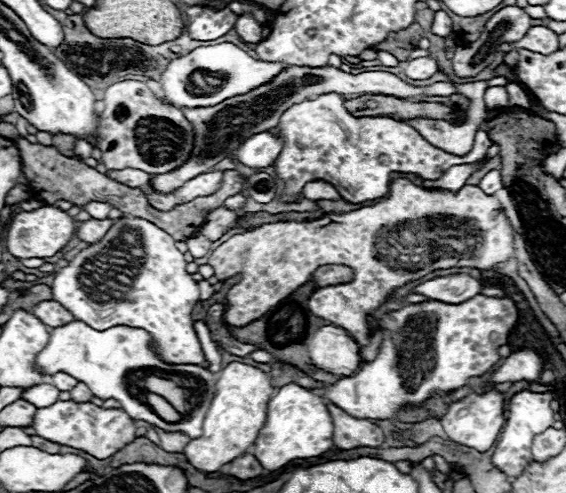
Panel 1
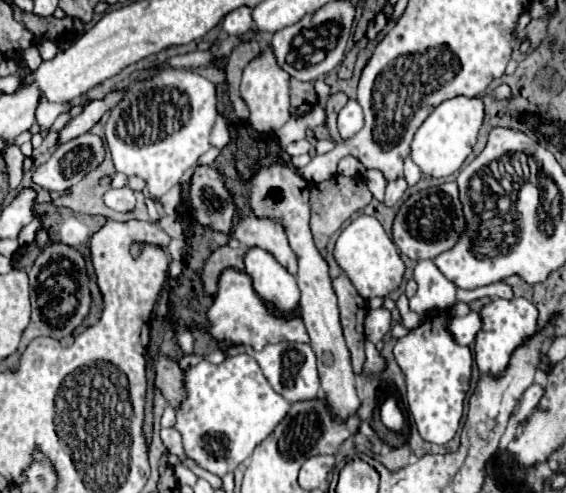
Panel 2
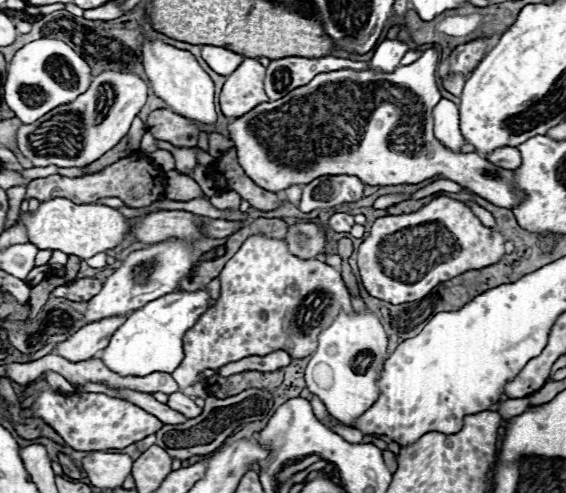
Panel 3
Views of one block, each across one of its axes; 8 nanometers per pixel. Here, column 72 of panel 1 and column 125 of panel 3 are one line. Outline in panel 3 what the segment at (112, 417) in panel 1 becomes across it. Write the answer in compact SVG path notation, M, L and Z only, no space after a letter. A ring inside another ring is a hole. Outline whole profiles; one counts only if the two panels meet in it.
M44 378L34 380L26 386L24 398L34 396L34 404L30 406L32 416L44 420L48 426L56 430L56 434L74 450L92 452L92 450L110 450L110 448L126 448L134 442L152 436L162 428L162 422L144 412L142 408L124 402L120 398L112 398L100 392L76 392L76 394L62 394L52 390Z

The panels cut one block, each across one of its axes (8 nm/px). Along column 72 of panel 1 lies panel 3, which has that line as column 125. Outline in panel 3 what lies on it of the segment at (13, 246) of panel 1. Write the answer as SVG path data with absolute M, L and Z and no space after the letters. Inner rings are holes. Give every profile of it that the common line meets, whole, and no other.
M50 198L40 202L36 212L20 212L20 224L26 228L28 242L40 250L60 250L68 256L78 256L82 260L92 258L98 252L118 246L130 230L128 218L124 218L116 208L98 204L74 204L66 198Z

